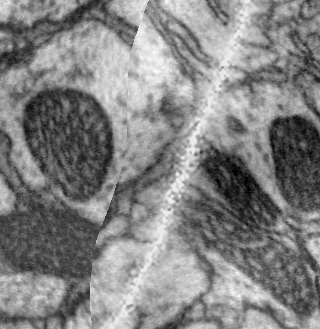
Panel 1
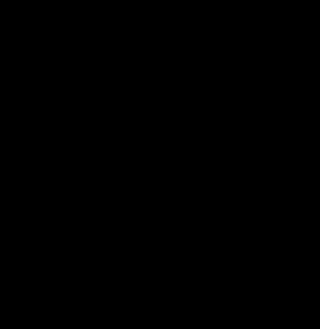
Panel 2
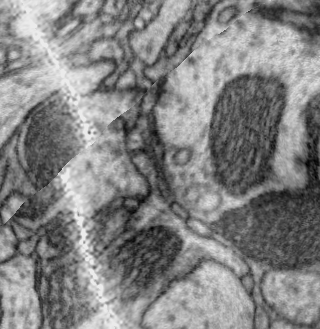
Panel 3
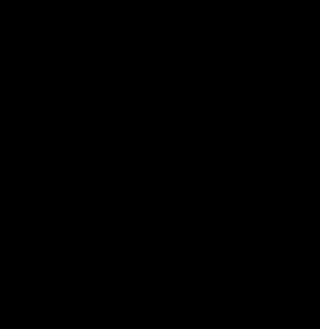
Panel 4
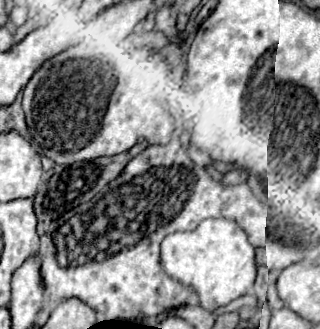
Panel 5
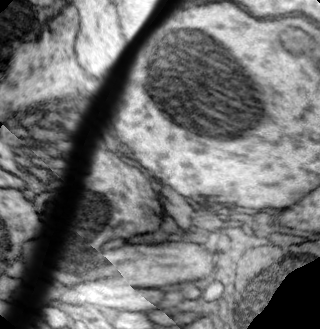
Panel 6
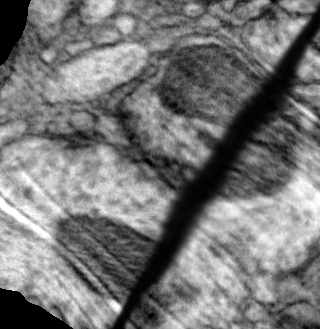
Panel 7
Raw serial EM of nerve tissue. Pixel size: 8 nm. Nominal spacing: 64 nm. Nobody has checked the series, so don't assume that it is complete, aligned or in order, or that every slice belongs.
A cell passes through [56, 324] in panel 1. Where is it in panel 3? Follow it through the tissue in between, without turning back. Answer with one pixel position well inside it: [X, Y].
[261, 321]

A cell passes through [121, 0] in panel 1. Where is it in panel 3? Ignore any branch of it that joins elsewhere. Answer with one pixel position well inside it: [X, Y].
[148, 45]

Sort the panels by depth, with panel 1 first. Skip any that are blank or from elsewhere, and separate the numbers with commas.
1, 3, 5, 6, 7

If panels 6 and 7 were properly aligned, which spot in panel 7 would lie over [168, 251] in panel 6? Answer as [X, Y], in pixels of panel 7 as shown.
[105, 83]

